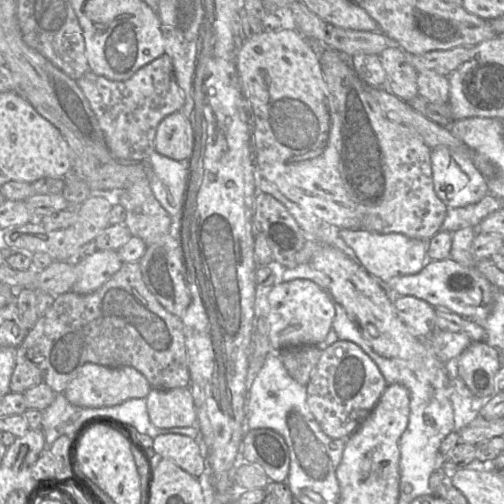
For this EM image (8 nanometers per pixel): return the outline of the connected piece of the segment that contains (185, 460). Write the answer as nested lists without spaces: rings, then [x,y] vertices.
[[[175,433],[158,435],[153,439],[153,449],[195,478],[205,470],[205,458],[199,445],[189,436]]]

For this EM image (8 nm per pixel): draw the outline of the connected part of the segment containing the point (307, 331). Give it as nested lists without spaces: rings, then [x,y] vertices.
[[[293,279],[274,284],[268,294],[269,341],[272,351],[300,345],[319,345],[325,340],[335,317],[335,308],[328,295],[308,279]]]

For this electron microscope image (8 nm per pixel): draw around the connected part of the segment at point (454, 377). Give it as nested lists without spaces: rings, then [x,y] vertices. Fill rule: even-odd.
[[[458,358],[445,364],[450,377],[448,398],[453,407],[454,430],[459,432],[480,414],[481,409],[492,397],[479,398],[471,393],[457,374]]]

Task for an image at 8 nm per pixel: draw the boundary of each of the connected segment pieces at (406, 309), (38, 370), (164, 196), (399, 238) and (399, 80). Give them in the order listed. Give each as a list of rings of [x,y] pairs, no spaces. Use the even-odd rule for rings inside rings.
[[[399,296],[394,306],[401,321],[417,337],[429,337],[436,330],[435,308],[425,300]]]
[[[123,262],[121,268],[113,274],[96,291],[81,295],[74,291],[69,291],[58,295],[52,306],[41,316],[39,316],[34,327],[28,332],[27,336],[16,349],[15,367],[10,380],[10,392],[24,393],[29,388],[39,384],[46,384],[55,393],[64,393],[68,383],[77,374],[79,369],[87,362],[99,364],[107,367],[131,366],[145,376],[152,388],[174,389],[180,387],[189,387],[190,373],[187,366],[187,351],[185,345],[184,326],[181,318],[168,312],[156,299],[153,293],[146,286],[141,268],[138,262]]]
[[[154,151],[147,163],[150,186],[161,206],[174,219],[181,211],[189,173],[189,160],[176,161]]]
[[[340,229],[339,234],[361,260],[361,267],[364,267],[369,274],[386,282],[396,277],[417,274],[428,261],[427,242],[409,238],[401,233],[374,233],[365,229]]]
[[[399,46],[389,47],[379,54],[386,73],[386,88],[404,101],[418,95],[418,73],[409,63],[407,53]]]

